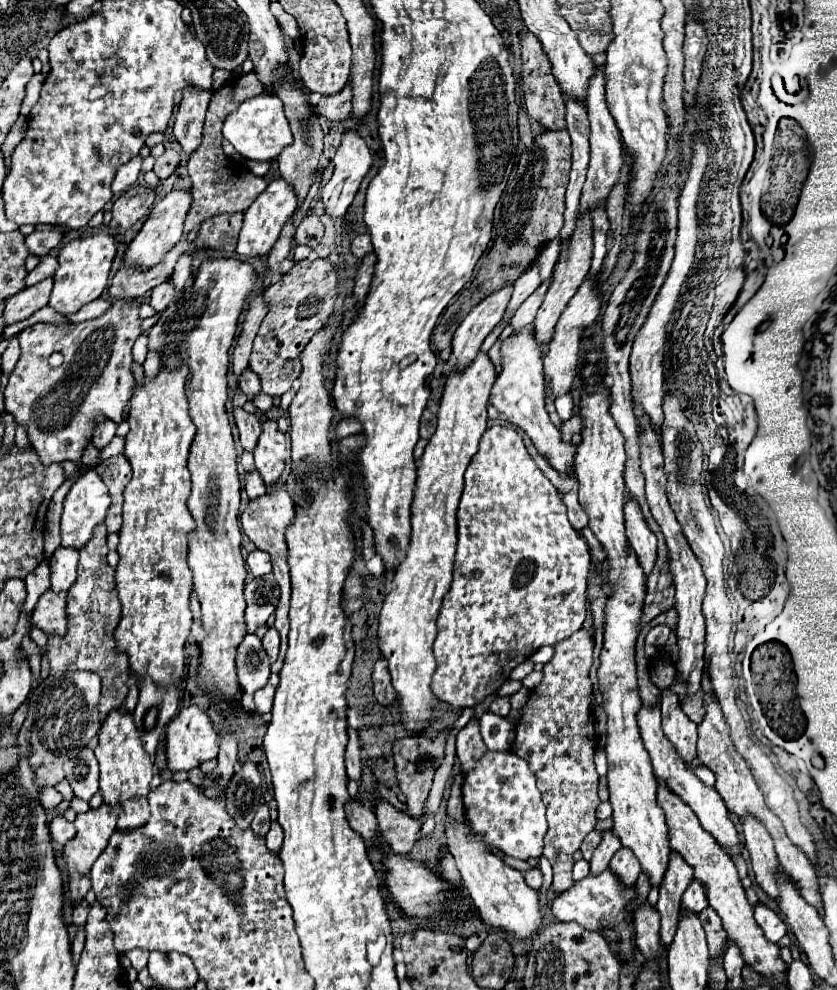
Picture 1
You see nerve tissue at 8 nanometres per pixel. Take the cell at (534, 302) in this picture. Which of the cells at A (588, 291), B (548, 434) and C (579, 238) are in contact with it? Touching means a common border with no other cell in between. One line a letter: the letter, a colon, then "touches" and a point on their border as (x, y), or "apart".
A: apart
B: touches (522, 330)
C: touches (542, 302)

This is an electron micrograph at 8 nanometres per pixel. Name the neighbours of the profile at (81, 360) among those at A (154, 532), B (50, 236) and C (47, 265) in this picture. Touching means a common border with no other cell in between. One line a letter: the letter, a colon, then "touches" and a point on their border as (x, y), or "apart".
A: touches (129, 400)
B: apart
C: apart

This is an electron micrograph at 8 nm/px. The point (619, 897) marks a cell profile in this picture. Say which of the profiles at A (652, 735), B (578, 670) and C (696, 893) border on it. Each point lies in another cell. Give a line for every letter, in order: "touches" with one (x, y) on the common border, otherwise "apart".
A: apart
B: touches (566, 889)
C: apart

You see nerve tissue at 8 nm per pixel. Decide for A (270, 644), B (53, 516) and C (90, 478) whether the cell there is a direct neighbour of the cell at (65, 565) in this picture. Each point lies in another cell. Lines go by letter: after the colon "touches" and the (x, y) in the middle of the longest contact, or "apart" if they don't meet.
A: apart
B: touches (54, 551)
C: touches (70, 547)

